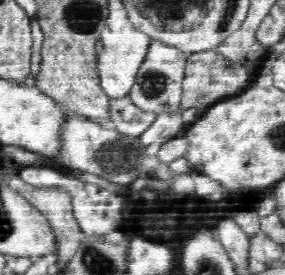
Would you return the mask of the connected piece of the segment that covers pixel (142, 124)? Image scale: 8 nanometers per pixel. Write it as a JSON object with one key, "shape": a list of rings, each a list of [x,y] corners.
{"shape":[[[129,94],[121,98],[110,98],[109,115],[110,124],[115,125],[116,131],[135,137],[139,137],[156,118],[153,110],[139,109],[130,100]]]}

